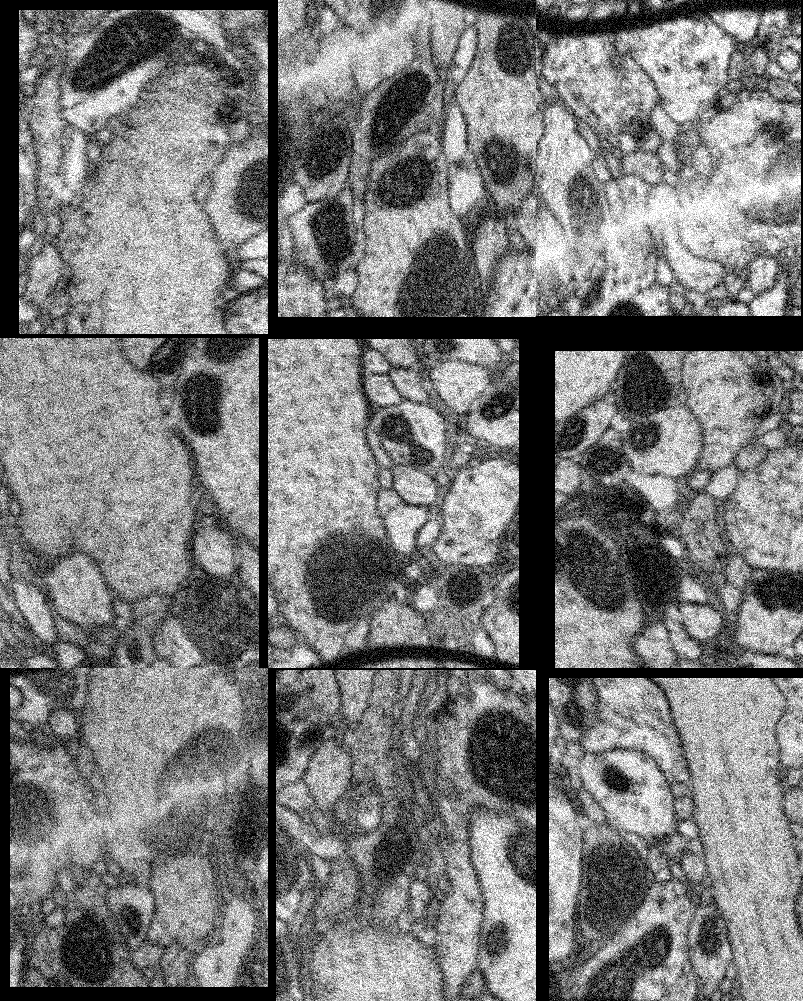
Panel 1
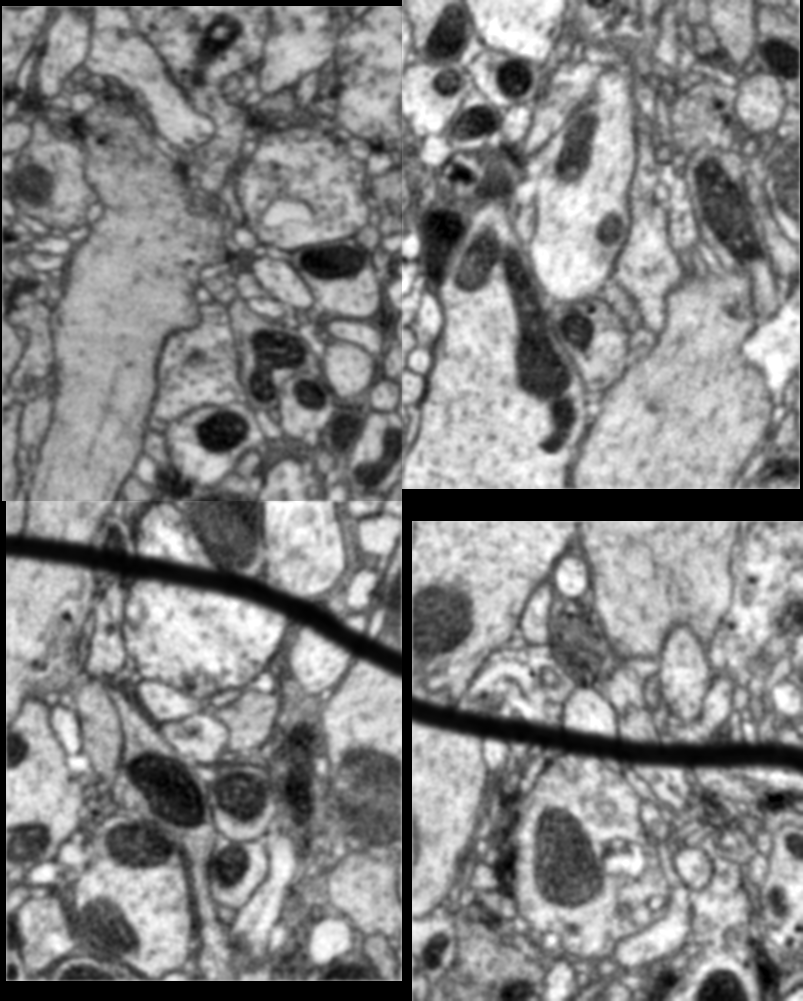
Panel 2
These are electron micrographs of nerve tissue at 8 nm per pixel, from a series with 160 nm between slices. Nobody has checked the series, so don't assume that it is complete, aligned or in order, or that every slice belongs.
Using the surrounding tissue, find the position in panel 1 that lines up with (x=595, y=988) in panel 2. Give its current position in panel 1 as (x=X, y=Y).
(x=738, y=308)

